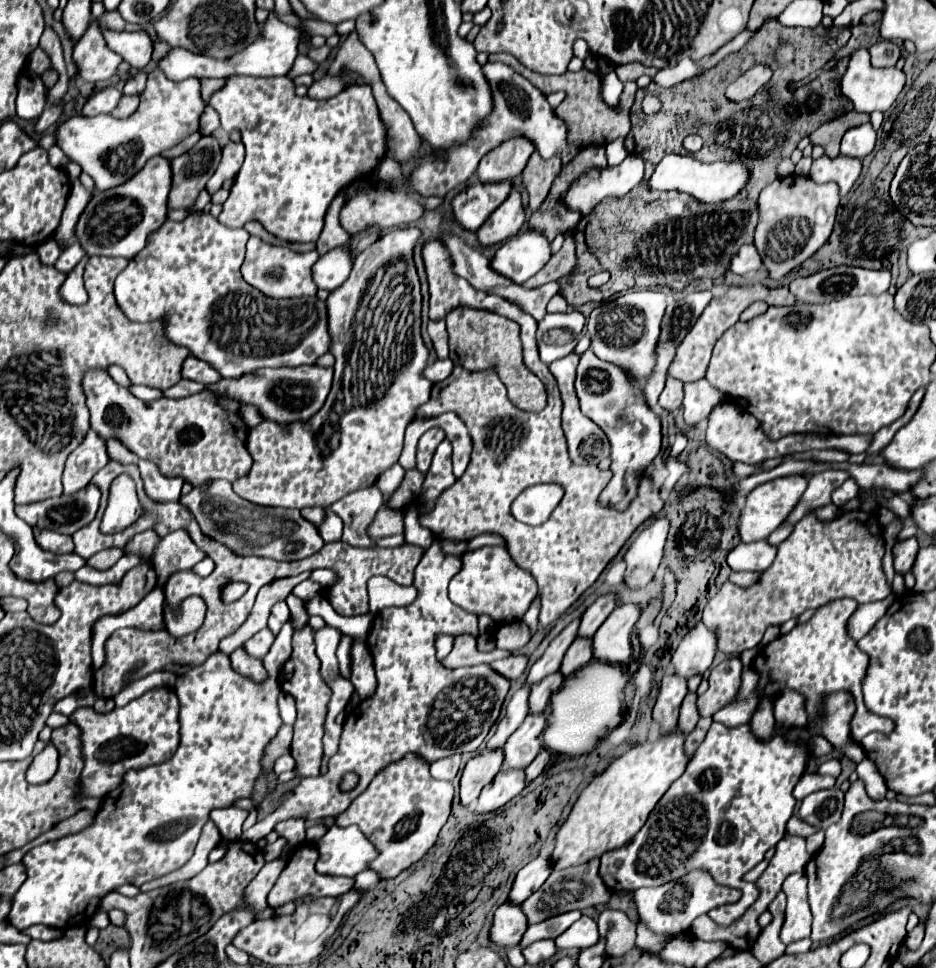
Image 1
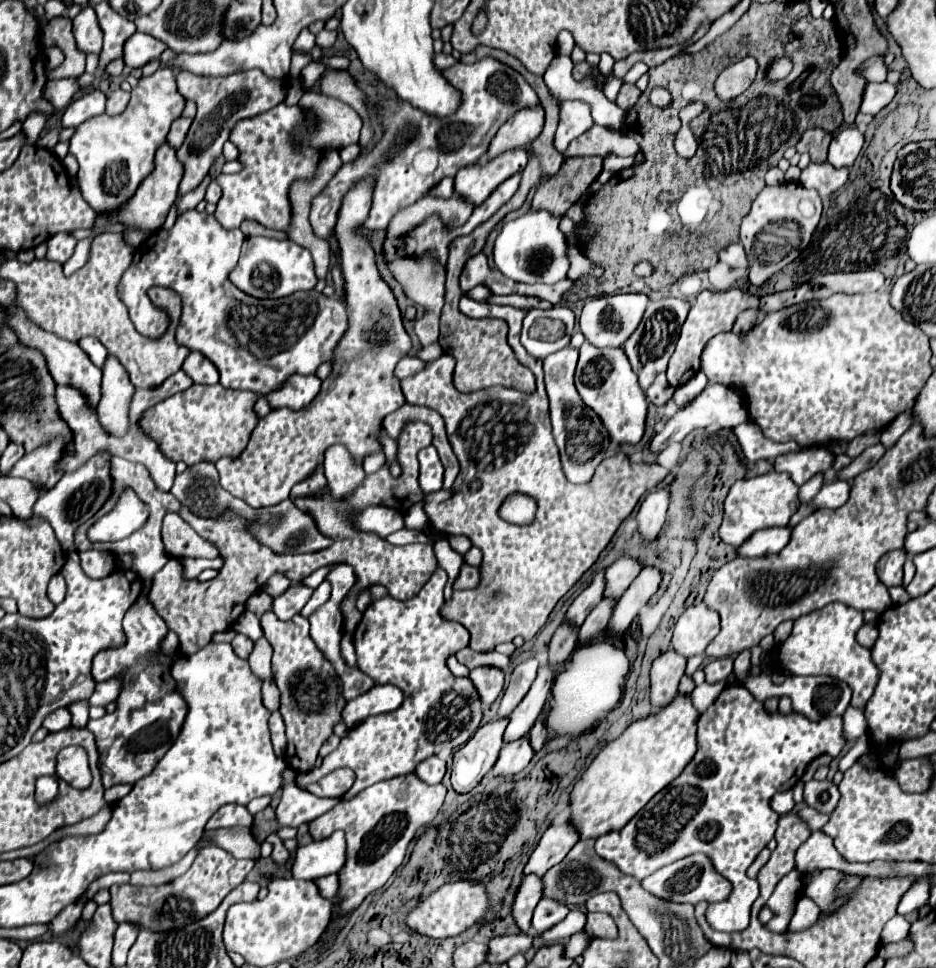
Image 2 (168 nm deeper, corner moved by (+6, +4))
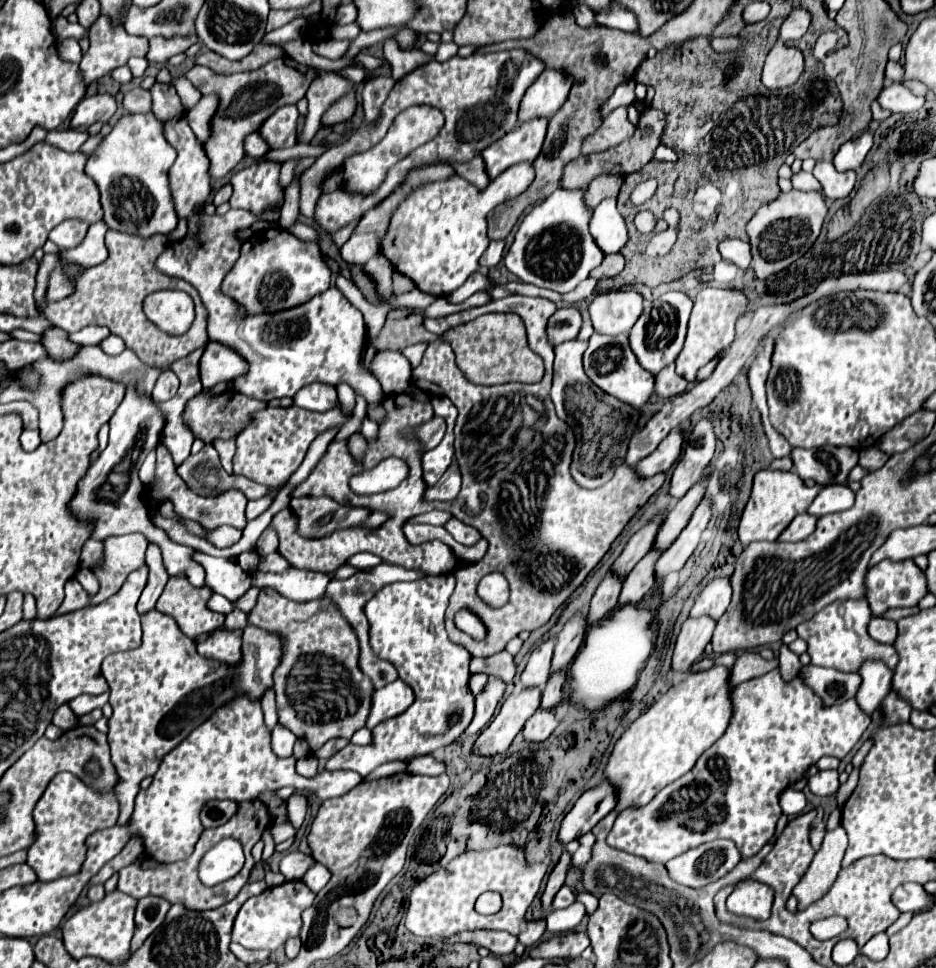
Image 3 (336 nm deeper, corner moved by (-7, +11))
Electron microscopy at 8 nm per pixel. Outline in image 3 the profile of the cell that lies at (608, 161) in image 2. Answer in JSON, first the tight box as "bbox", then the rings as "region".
{"bbox":[653,144,678,162],"region":[[[660,144],[656,148],[653,159],[659,162],[677,161],[678,156],[677,153],[671,148]]]}

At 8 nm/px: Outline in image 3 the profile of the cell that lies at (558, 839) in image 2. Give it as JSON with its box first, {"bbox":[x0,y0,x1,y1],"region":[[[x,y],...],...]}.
{"bbox":[558,781,618,845],"region":[[[604,781],[602,785],[584,791],[562,821],[558,835],[560,843],[566,845],[568,841],[588,833],[602,817],[606,817],[616,807],[616,801],[618,791],[610,785],[610,781]]]}

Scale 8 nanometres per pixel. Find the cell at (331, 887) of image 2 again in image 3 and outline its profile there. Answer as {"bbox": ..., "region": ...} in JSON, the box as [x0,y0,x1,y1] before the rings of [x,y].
{"bbox":[302,863,330,893],"region":[[[314,863],[314,865],[308,869],[308,873],[302,877],[302,881],[308,883],[308,887],[310,887],[314,893],[318,893],[318,891],[328,883],[328,879],[330,879],[330,871],[328,871],[322,863]]]}

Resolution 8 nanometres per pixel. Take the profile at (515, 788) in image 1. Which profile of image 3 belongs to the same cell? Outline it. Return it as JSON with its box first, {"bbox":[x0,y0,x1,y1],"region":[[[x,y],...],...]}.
{"bbox":[522,705,560,741],"region":[[[560,705],[552,707],[552,709],[538,709],[524,725],[522,735],[526,741],[544,741],[548,739],[548,735],[558,727],[558,719],[556,719],[556,709]]]}

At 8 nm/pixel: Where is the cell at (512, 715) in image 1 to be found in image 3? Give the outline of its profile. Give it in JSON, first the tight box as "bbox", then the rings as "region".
{"bbox":[520,639,554,687],"region":[[[554,639],[542,641],[530,655],[526,669],[522,671],[520,679],[524,687],[544,687],[548,673],[550,673],[550,661],[554,651]]]}

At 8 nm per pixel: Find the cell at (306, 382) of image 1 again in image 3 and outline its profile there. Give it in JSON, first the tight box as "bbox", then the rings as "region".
{"bbox":[294,383,338,411],"region":[[[312,383],[294,397],[294,403],[298,407],[310,409],[310,411],[328,411],[338,405],[338,395],[336,389],[324,383]]]}

